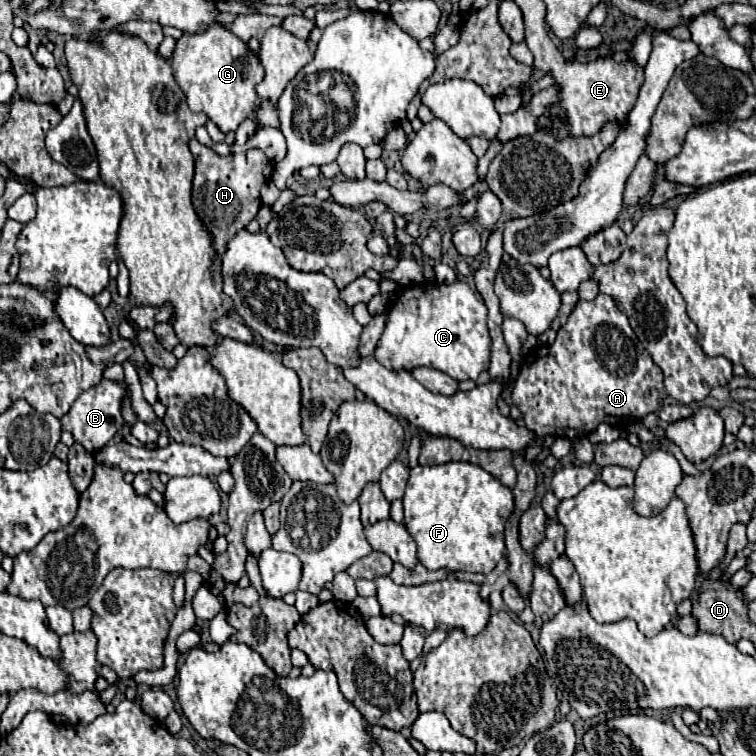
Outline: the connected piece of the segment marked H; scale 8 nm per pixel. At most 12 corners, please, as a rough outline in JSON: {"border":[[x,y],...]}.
{"border":[[188,146],[192,204],[216,254],[254,220],[272,162]]}

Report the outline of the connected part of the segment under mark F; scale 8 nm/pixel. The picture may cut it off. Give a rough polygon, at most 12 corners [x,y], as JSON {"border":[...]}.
{"border":[[470,462],[416,466],[404,526],[428,570],[492,572],[514,496]]}

